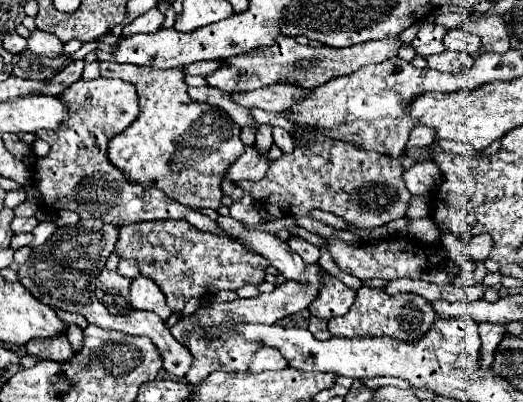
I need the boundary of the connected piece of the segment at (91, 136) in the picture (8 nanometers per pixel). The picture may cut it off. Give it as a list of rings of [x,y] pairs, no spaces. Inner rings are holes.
[[[97,77],[93,81],[79,79],[59,93],[61,101],[69,105],[69,121],[61,129],[43,131],[43,139],[51,145],[45,159],[37,159],[33,167],[33,183],[43,193],[47,211],[75,211],[81,219],[103,219],[105,223],[139,223],[157,219],[185,219],[193,227],[221,235],[217,223],[207,215],[193,211],[179,201],[169,199],[163,191],[129,183],[125,175],[107,159],[107,143],[111,137],[125,131],[139,115],[137,91],[131,83],[121,79]]]

